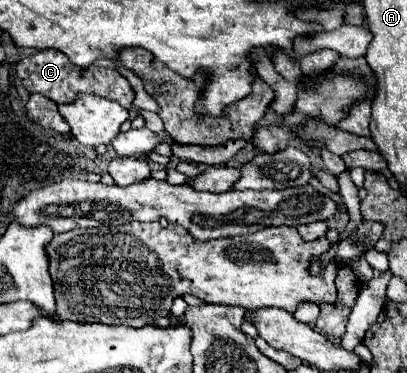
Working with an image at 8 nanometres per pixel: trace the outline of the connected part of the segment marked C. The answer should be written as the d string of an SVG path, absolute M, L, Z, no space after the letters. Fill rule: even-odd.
M42 50L36 52L34 56L28 56L24 60L20 60L16 64L16 72L18 78L22 80L24 88L32 94L38 92L42 96L48 96L50 100L54 100L56 104L62 102L70 102L74 100L74 96L78 96L80 92L88 92L88 94L96 94L108 100L118 102L124 108L132 108L132 100L134 100L134 90L130 86L130 82L118 74L118 70L114 66L102 66L102 64L92 64L90 68L80 68L76 64L72 64L60 50Z

